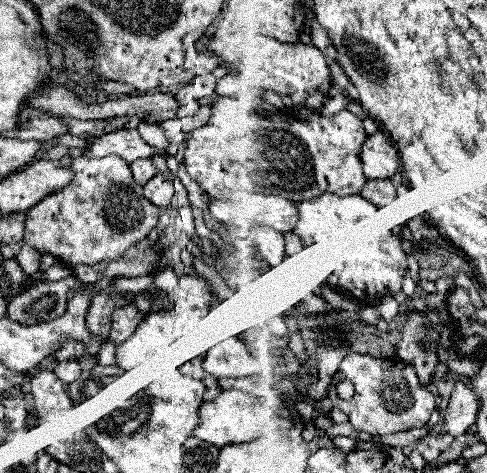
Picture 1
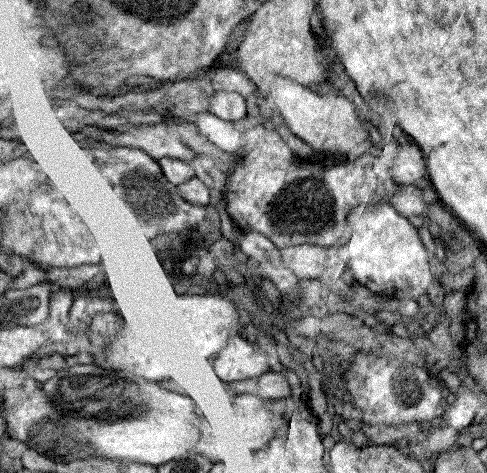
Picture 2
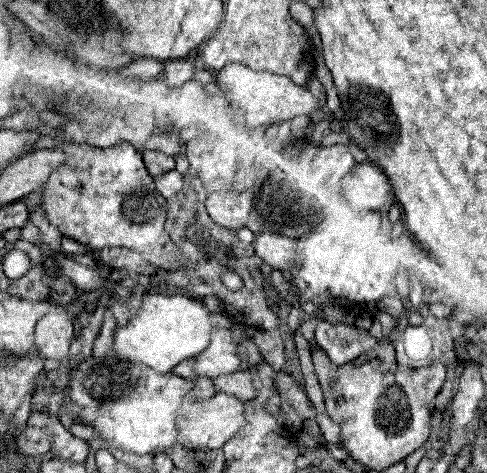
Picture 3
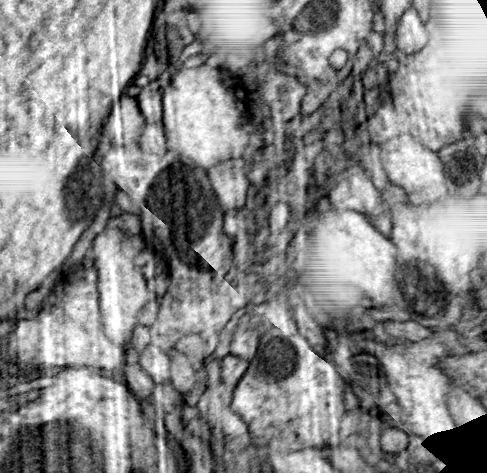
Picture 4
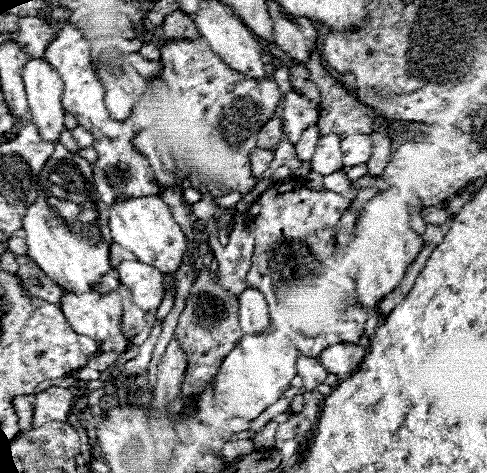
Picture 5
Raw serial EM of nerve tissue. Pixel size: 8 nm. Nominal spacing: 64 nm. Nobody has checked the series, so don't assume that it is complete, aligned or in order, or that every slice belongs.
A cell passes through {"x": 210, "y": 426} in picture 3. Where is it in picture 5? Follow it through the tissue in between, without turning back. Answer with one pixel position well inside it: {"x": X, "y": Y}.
{"x": 89, "y": 314}

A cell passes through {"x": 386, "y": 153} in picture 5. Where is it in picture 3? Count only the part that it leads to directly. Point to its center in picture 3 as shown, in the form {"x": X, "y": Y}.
{"x": 176, "y": 73}

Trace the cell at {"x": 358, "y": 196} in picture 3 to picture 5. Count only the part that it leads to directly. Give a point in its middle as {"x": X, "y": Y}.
{"x": 342, "y": 359}

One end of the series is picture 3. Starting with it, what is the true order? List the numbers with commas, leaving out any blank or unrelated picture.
3, 4, 1, 2, 5

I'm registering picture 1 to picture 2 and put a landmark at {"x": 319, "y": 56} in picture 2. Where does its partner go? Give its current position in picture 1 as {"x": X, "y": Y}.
{"x": 291, "y": 9}

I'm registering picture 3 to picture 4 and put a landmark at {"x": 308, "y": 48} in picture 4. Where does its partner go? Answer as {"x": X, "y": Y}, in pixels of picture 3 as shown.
{"x": 370, "y": 386}

